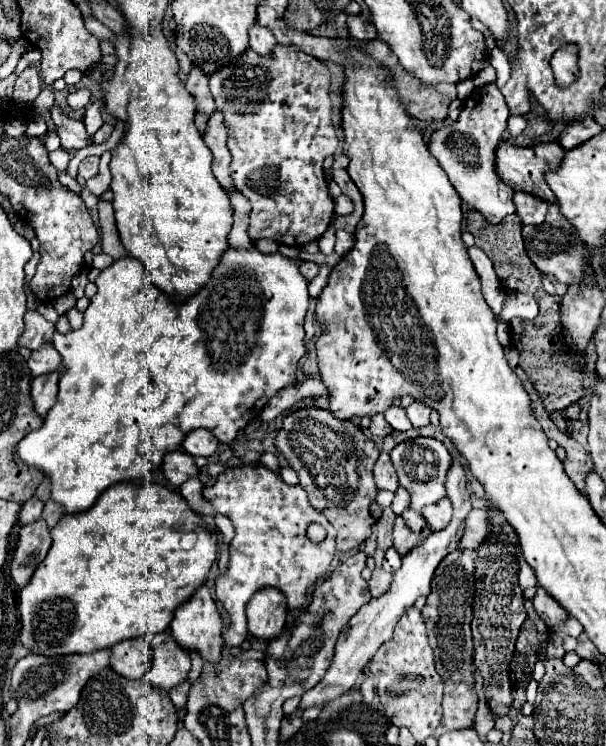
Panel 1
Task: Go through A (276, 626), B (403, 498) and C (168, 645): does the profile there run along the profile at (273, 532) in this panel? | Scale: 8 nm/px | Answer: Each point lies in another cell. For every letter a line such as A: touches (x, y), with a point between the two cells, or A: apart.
A: touches (254, 594)
B: apart
C: apart

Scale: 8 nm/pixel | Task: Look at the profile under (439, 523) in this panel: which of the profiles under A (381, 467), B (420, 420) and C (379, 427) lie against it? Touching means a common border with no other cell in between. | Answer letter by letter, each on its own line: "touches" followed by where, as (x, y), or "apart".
A: apart
B: apart
C: apart

